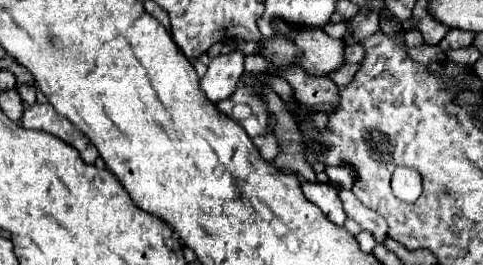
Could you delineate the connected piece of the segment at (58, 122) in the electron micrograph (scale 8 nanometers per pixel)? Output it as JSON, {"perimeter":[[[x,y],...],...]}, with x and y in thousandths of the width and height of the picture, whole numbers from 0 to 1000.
{"perimeter":[[[72,389],[68,404],[56,404],[48,426],[43,472],[52,487],[77,487],[77,494],[110,502],[114,517],[151,547],[168,577],[168,600],[176,615],[197,615],[197,600],[205,592],[201,555],[188,547],[188,532],[151,464],[143,464],[139,442],[126,442],[122,426],[114,426],[114,411],[101,389],[93,389],[93,396]]]}

